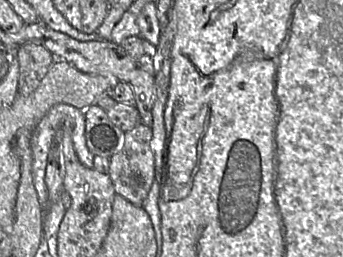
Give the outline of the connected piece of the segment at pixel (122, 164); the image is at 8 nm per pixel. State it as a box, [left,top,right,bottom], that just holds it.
[107,124,155,207]

